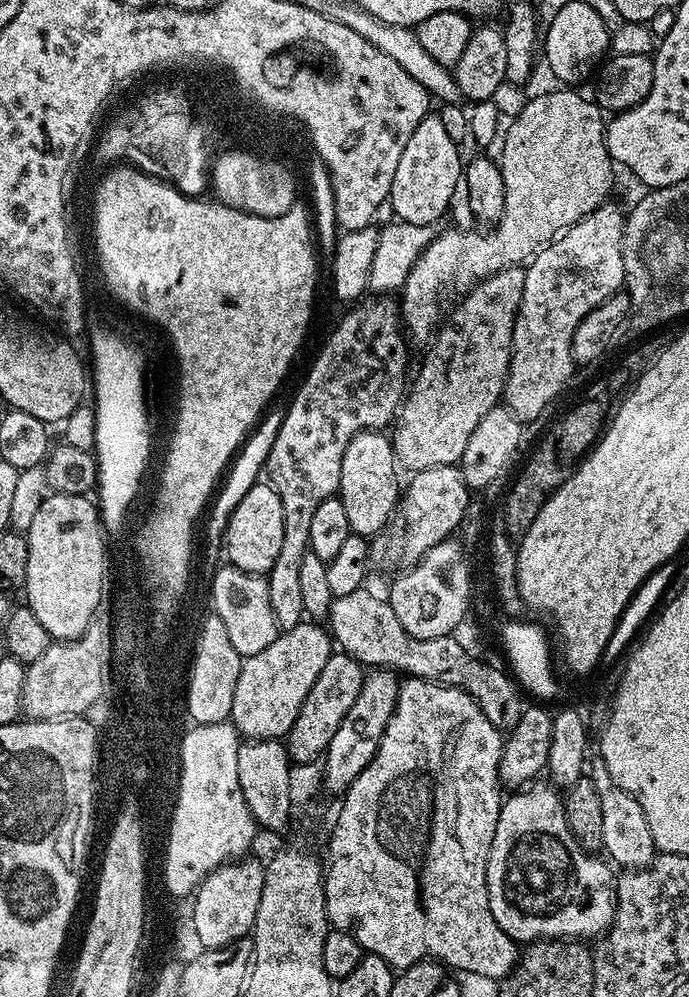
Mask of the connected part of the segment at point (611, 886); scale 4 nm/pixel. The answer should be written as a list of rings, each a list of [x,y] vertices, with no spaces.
[[[532,782],[513,791],[512,797],[501,803],[486,866],[490,914],[494,914],[494,922],[506,930],[508,937],[517,942],[603,937],[616,916],[617,877],[612,876],[613,865],[607,859],[599,860],[599,855],[580,844],[566,816],[564,796],[551,783],[540,783]]]

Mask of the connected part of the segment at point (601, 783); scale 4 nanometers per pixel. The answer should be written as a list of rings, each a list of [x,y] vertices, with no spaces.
[[[599,758],[593,759],[590,764],[590,777],[597,787],[598,796],[602,802],[603,815],[603,835],[602,848],[606,853],[607,859],[613,865],[619,866],[624,870],[635,870],[646,868],[658,855],[658,849],[654,842],[654,834],[650,834],[650,822],[646,822],[646,814],[642,814],[642,806],[622,786],[610,778],[610,770],[606,770],[606,762]]]

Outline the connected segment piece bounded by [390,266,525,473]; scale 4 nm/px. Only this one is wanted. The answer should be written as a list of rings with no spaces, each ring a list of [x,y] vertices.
[[[520,266],[507,268],[467,289],[465,296],[468,297],[453,310],[448,325],[446,320],[435,333],[432,349],[425,354],[416,381],[413,384],[411,381],[390,432],[392,453],[401,469],[408,468],[409,473],[414,473],[430,470],[430,466],[459,465],[462,450],[466,450],[466,442],[470,442],[470,434],[474,434],[478,422],[482,422],[482,418],[501,403],[512,361],[512,335],[516,311],[522,302],[524,273],[525,269]]]

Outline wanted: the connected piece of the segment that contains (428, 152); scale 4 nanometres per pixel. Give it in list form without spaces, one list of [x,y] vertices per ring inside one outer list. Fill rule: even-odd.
[[[429,114],[422,118],[422,122],[418,122],[418,126],[414,126],[414,134],[410,134],[410,142],[406,142],[406,150],[402,150],[402,158],[398,161],[398,170],[394,170],[394,182],[392,183],[392,194],[390,197],[390,208],[396,211],[394,214],[397,221],[405,220],[408,223],[418,224],[436,224],[444,216],[444,211],[452,204],[452,199],[455,198],[456,192],[458,196],[458,189],[462,184],[462,159],[460,160],[460,148],[458,144],[450,140],[446,134],[445,127],[442,126],[442,118],[438,114]]]

